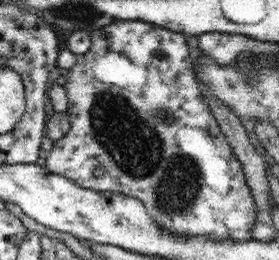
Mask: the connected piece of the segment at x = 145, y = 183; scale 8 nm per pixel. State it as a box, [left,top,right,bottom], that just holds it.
[45,19,262,244]

